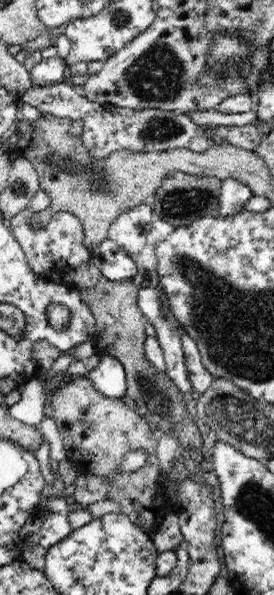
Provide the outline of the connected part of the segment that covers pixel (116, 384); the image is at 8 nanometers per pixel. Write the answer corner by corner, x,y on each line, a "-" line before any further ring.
102,354
97,368
87,372
85,377
94,381
94,387
103,396
120,397
126,394
127,374
121,361
113,356

